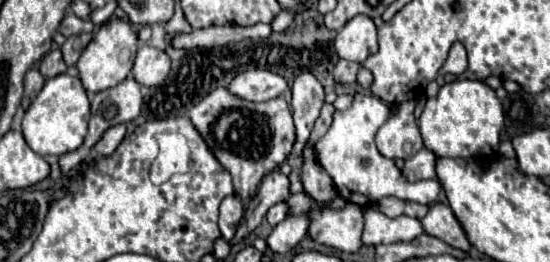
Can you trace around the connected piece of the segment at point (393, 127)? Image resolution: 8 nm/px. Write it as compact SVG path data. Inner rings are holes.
M414 100L398 104L398 112L386 120L386 124L376 134L378 152L384 158L410 158L424 148L418 124L412 116Z

